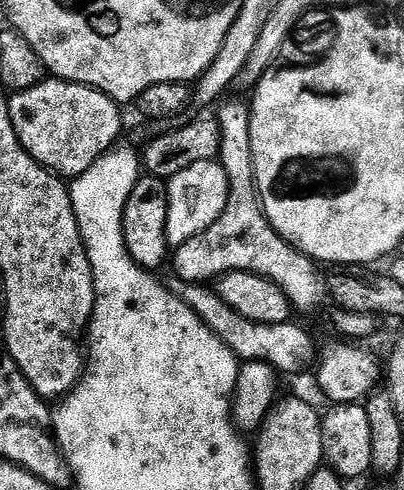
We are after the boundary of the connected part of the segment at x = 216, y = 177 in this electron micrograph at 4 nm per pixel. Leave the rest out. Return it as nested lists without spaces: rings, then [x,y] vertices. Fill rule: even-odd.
[[[217,160],[196,163],[168,181],[169,213],[167,214],[167,238],[170,249],[184,248],[190,240],[201,236],[221,217],[229,204],[229,183],[223,166]]]

